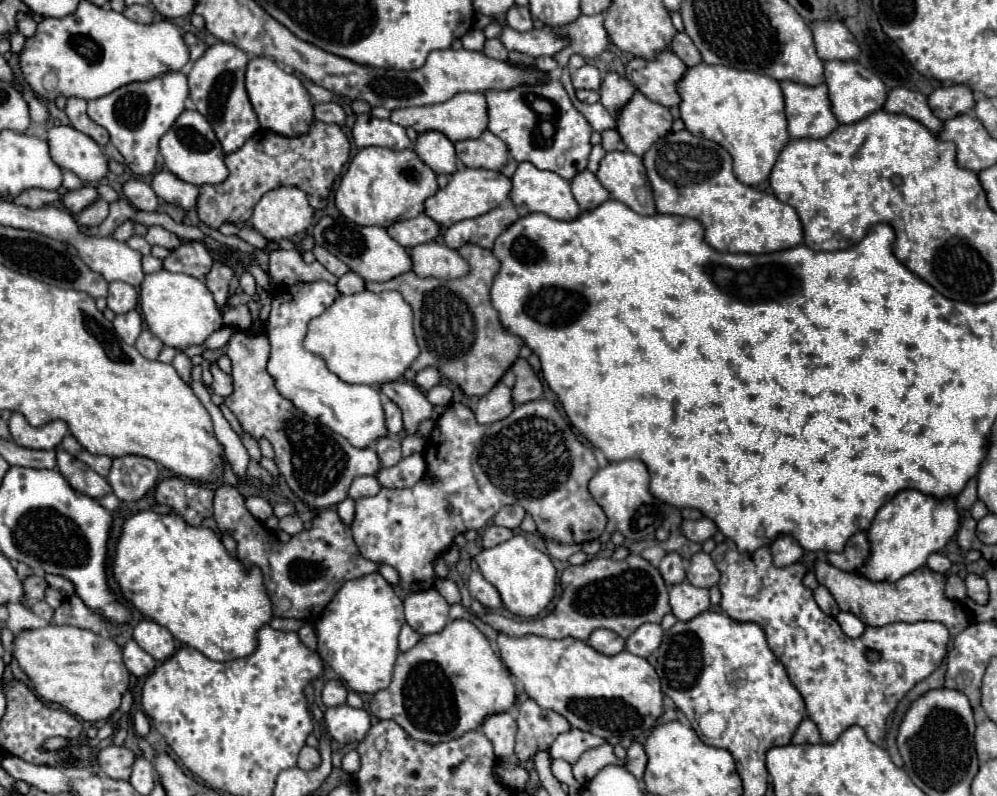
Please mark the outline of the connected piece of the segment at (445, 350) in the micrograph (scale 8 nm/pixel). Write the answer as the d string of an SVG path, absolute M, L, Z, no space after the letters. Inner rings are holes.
M463 245L459 249L461 257L471 265L469 275L459 279L435 279L417 277L413 271L403 273L385 283L367 283L369 291L399 291L415 313L415 337L421 347L421 355L411 365L413 371L425 367L437 367L443 377L455 381L465 395L485 395L503 377L503 373L519 357L523 339L509 333L501 321L499 313L491 305L491 285L501 267L499 259L481 247Z

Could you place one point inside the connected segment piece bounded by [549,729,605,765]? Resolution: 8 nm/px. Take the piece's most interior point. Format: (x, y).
(570, 746)

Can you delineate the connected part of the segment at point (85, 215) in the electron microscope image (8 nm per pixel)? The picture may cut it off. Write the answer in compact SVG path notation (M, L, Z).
M97 199L93 205L85 207L79 215L77 215L77 223L83 227L95 227L101 225L109 215L109 203L103 199Z

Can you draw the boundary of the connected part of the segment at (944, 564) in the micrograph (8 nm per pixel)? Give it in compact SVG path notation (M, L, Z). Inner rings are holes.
M933 553L927 559L927 567L933 569L935 573L947 573L951 569L951 561L945 555L941 555L941 553Z

